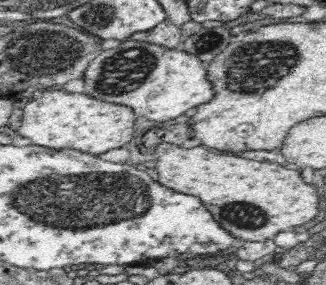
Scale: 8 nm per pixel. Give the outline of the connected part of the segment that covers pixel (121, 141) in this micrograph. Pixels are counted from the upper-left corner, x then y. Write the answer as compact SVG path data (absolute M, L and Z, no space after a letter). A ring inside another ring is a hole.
M47 90L37 99L30 100L23 108L21 126L17 133L29 138L31 143L52 150L77 150L93 155L125 147L133 140L138 118L127 106L117 106L91 98L83 93Z

